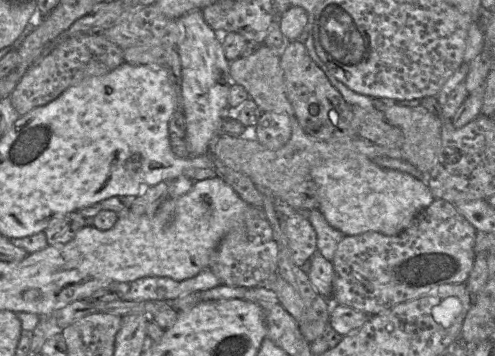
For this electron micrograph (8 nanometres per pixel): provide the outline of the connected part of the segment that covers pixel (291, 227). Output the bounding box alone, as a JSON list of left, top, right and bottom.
[284,215,317,267]

